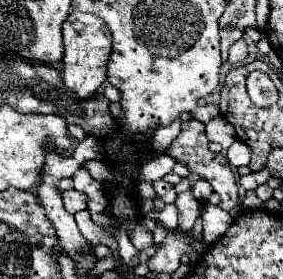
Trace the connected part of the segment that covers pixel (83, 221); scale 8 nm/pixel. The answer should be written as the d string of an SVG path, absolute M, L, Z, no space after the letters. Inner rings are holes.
M82 210L82 212L76 214L74 218L76 218L76 222L78 222L80 232L84 234L84 238L86 238L92 246L104 244L104 246L108 246L108 248L112 250L114 256L118 254L118 244L116 244L116 240L114 240L104 228L100 228L100 226L90 218L90 210Z

